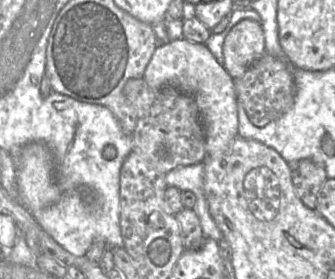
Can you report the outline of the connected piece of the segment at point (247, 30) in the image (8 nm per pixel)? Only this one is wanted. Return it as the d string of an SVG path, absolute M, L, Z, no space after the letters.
M243 19L226 36L223 44L224 68L230 76L240 79L246 71L265 54L265 36L260 22Z

